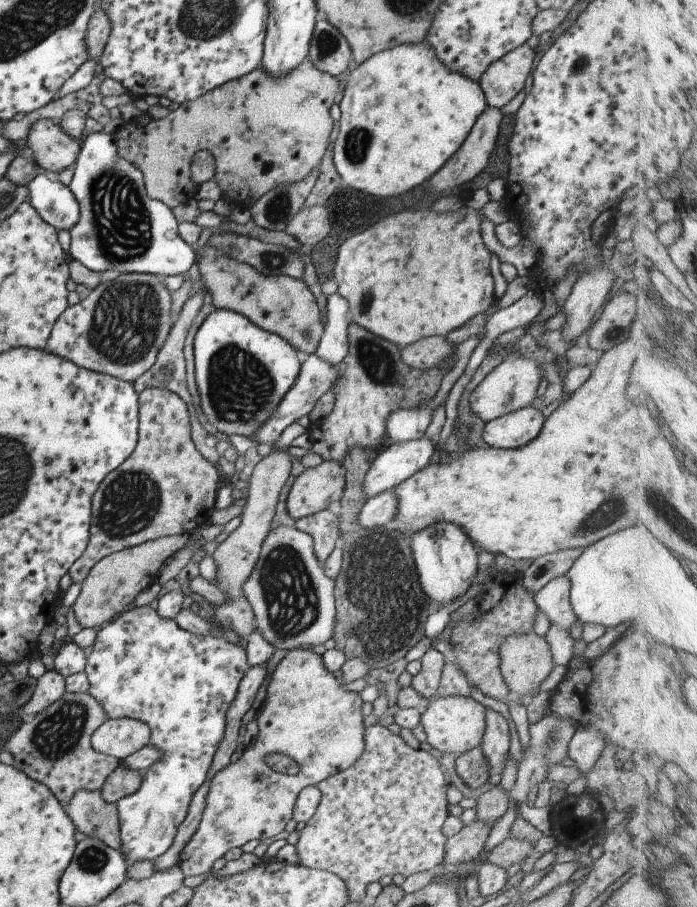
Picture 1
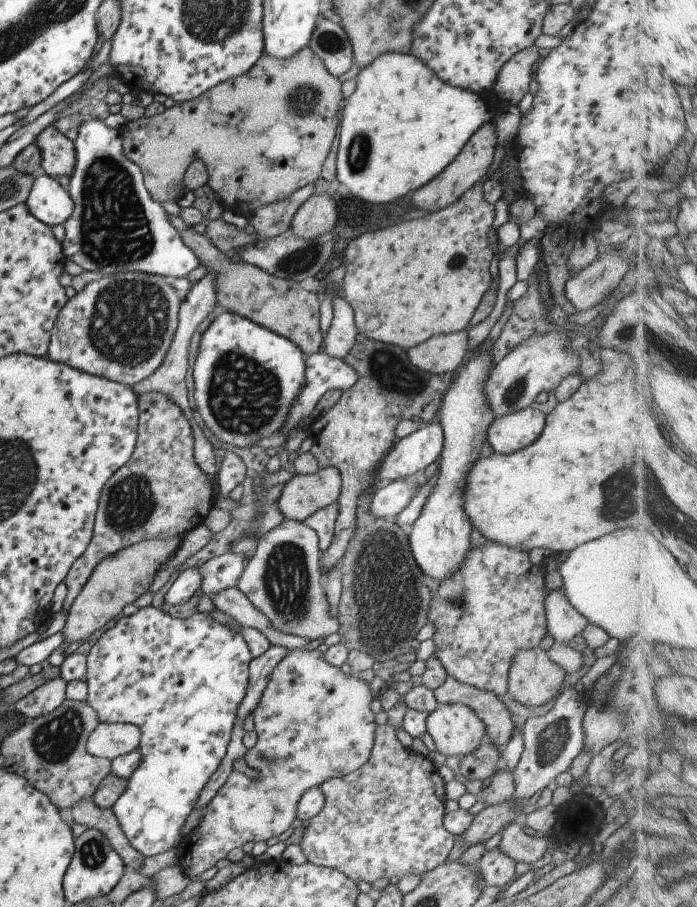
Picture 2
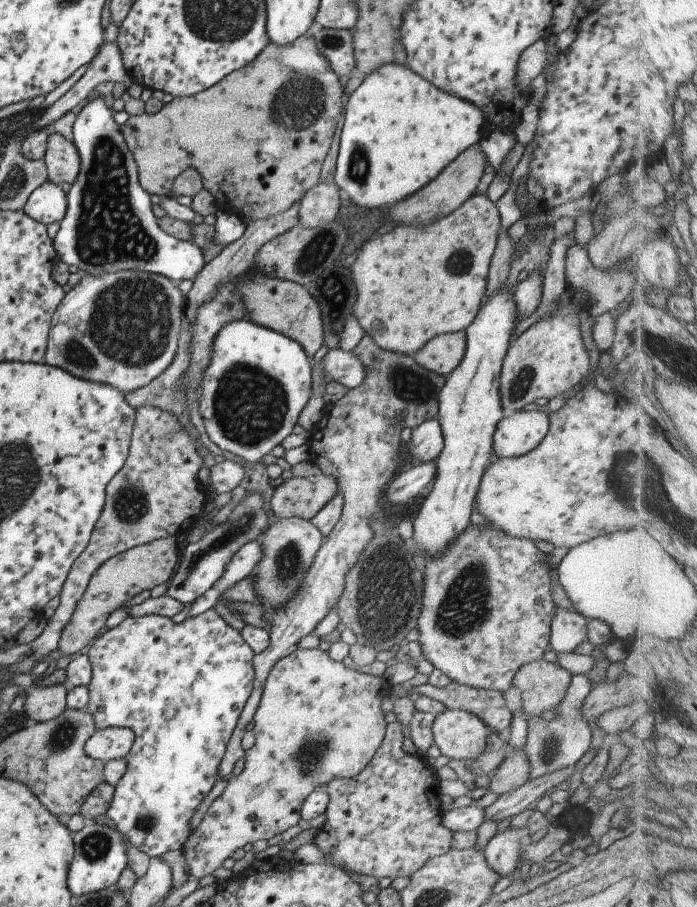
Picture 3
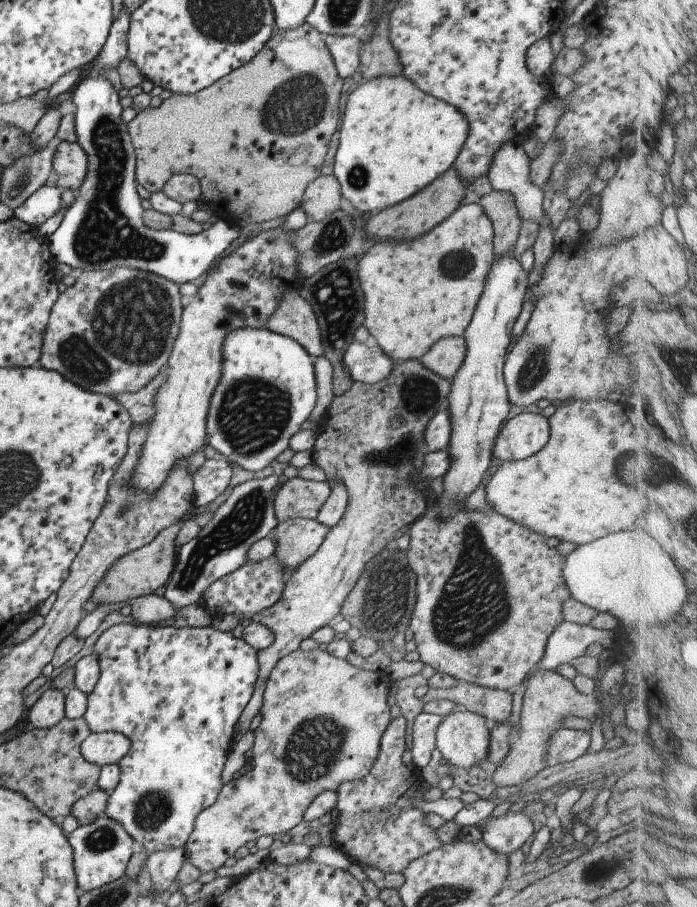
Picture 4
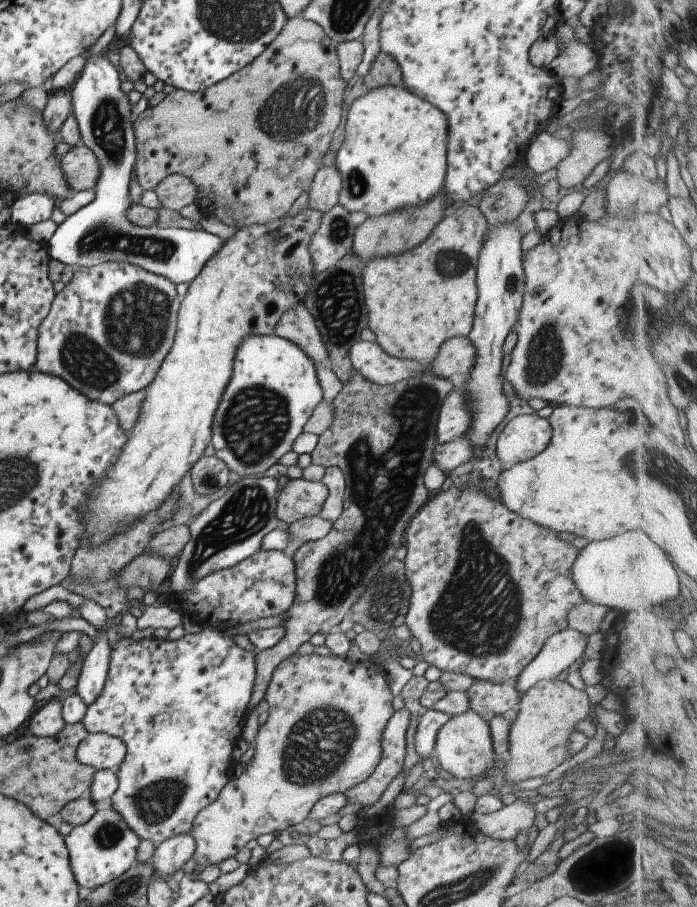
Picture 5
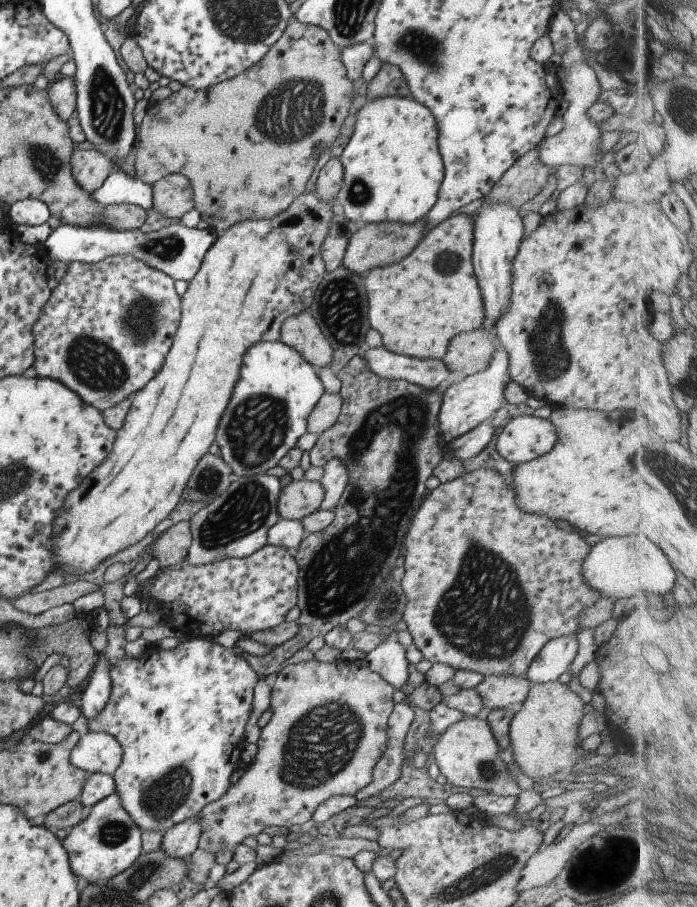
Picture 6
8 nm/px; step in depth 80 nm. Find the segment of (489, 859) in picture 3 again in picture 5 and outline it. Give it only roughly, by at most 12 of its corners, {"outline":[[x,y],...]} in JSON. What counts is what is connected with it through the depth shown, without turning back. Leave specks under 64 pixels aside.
{"outline":[[515,802],[471,814],[473,827],[497,840],[530,832],[533,804]]}

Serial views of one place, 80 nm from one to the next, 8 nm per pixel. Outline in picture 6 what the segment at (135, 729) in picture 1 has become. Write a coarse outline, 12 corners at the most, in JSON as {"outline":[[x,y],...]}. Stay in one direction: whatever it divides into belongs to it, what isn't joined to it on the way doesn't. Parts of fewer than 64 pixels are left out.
{"outline":[[102,731],[75,742],[69,764],[88,775],[113,775],[119,744]]}

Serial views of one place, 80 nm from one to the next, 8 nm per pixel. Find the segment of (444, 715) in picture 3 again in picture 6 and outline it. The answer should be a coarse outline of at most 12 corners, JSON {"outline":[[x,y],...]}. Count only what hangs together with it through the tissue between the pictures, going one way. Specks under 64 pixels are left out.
{"outline":[[481,718],[430,745],[447,783],[493,796],[521,792]]}

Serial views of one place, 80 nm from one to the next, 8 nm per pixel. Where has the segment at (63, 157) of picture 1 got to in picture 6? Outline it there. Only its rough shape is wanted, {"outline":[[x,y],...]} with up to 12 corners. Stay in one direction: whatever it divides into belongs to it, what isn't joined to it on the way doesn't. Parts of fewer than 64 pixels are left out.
{"outline":[[74,150],[70,168],[89,193],[115,164],[95,150]]}

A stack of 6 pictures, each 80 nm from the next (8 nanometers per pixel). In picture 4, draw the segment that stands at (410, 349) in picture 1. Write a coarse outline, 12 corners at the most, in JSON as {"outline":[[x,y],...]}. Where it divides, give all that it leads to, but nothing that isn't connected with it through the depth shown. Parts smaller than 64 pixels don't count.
{"outline":[[462,336],[437,340],[420,364],[451,379],[465,358]]}

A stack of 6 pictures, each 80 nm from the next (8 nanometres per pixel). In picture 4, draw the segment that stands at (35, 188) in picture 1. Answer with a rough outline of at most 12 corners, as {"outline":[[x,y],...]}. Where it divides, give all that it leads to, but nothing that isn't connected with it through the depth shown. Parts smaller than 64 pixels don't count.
{"outline":[[56,185],[37,188],[12,217],[32,229],[61,208]]}

